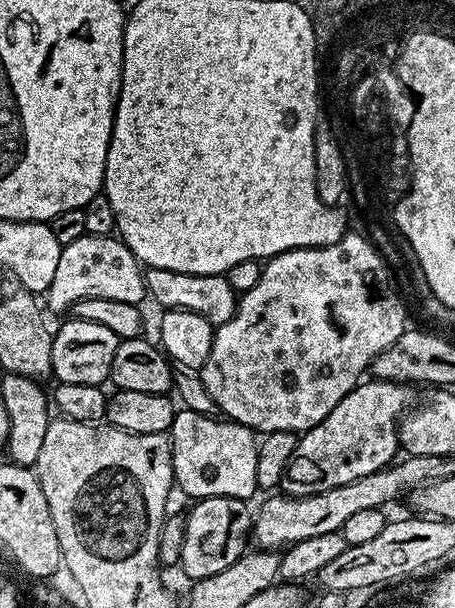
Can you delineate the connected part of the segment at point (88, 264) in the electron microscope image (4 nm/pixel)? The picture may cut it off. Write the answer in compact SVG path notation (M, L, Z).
M82 236L77 242L62 245L61 258L58 259L57 271L54 273L53 282L48 286L45 299L46 307L51 307L55 312L66 313L71 305L85 298L113 298L113 302L129 302L142 305L147 296L147 282L145 279L144 265L128 250L122 239L110 236Z

